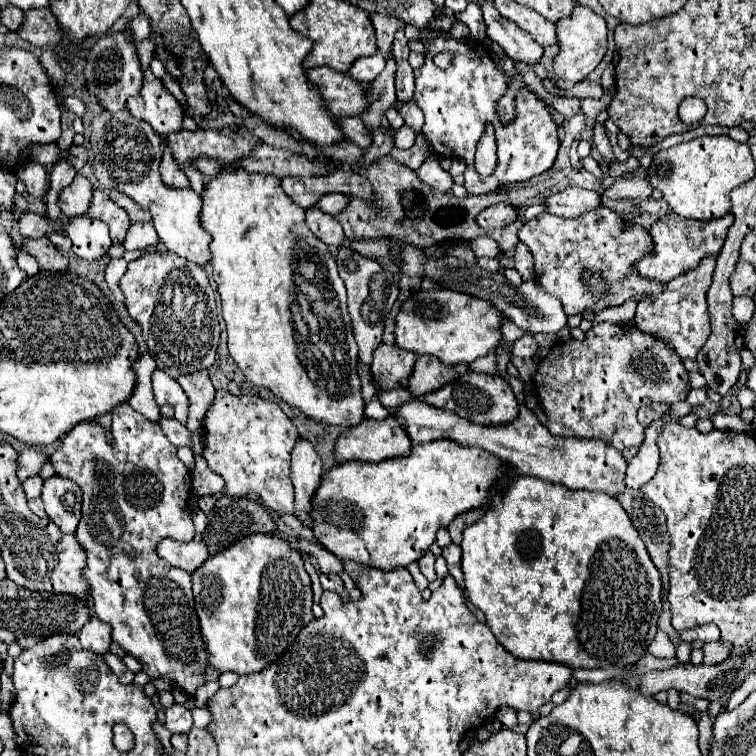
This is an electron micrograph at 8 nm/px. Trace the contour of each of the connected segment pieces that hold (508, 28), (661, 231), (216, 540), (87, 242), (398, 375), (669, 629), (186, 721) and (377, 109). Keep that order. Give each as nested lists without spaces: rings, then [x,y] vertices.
[[[491,2],[481,4],[483,22],[487,26],[485,36],[491,42],[497,42],[505,54],[513,60],[521,60],[527,64],[537,64],[543,56],[543,46],[539,46],[529,34],[525,34],[517,24],[505,20]]]
[[[675,214],[663,216],[659,222],[653,224],[651,228],[651,238],[655,244],[655,252],[651,256],[641,258],[635,266],[641,272],[641,276],[659,280],[659,282],[669,282],[675,276],[681,276],[693,268],[705,258],[705,256],[717,256],[723,248],[725,236],[729,226],[733,224],[733,214],[727,214],[719,220],[709,220],[709,222],[699,222],[699,220],[685,220]]]
[[[225,490],[221,494],[217,494],[217,502],[215,508],[207,514],[207,532],[205,532],[205,544],[209,546],[211,554],[217,554],[229,546],[233,546],[237,540],[243,540],[249,534],[271,534],[277,530],[277,522],[271,516],[271,510],[267,506],[263,506],[263,502],[259,498],[247,498],[247,496],[239,496],[239,498],[231,498],[225,494]]]
[[[89,216],[71,218],[65,232],[73,242],[73,252],[87,262],[105,258],[113,244],[107,224],[101,220],[93,220]]]
[[[381,344],[371,362],[371,372],[379,390],[407,388],[415,360],[417,356],[413,356],[413,352],[401,350],[395,344]]]
[[[662,600],[662,604],[663,609],[658,620],[658,627],[670,637],[675,646],[678,646],[681,643],[681,639],[678,632],[671,625],[670,603],[669,601]]]
[[[173,704],[165,710],[165,728],[173,734],[187,734],[193,726],[191,712],[185,710],[185,706]]]
[[[387,58],[385,70],[375,78],[373,90],[367,92],[371,106],[367,112],[361,114],[361,120],[369,126],[369,130],[375,130],[381,124],[385,110],[395,102],[395,70],[395,58]]]

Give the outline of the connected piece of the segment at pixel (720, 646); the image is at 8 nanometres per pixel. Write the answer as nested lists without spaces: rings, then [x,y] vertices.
[[[711,642],[703,646],[703,654],[705,654],[705,664],[717,664],[729,658],[729,646],[725,642]]]

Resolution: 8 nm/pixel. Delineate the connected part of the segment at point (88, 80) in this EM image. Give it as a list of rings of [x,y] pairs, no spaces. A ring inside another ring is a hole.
[[[115,32],[109,36],[101,36],[89,50],[85,58],[85,84],[91,96],[99,100],[103,108],[109,108],[109,112],[117,112],[125,108],[129,96],[137,96],[141,90],[141,64],[137,60],[135,44],[127,40],[123,32]]]

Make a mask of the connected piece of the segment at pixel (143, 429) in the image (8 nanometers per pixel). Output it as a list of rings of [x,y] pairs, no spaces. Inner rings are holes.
[[[127,402],[119,404],[111,416],[113,424],[109,432],[97,422],[81,422],[61,440],[59,450],[51,456],[57,476],[73,480],[83,490],[83,516],[75,536],[87,552],[83,576],[91,584],[93,610],[99,620],[111,624],[113,640],[125,654],[131,654],[141,662],[141,668],[149,678],[171,680],[183,688],[189,698],[195,698],[197,688],[205,684],[203,674],[209,670],[209,656],[205,656],[205,642],[201,640],[191,576],[183,570],[179,570],[179,574],[167,574],[171,566],[157,554],[157,544],[163,538],[191,542],[195,536],[189,512],[189,468],[177,458],[177,448],[169,444],[161,426],[135,412]]]

